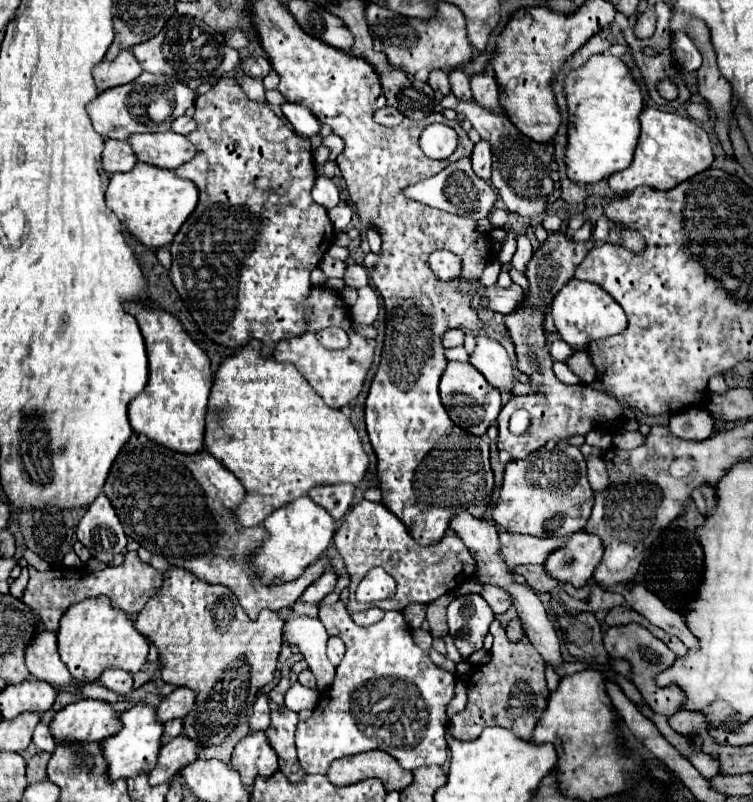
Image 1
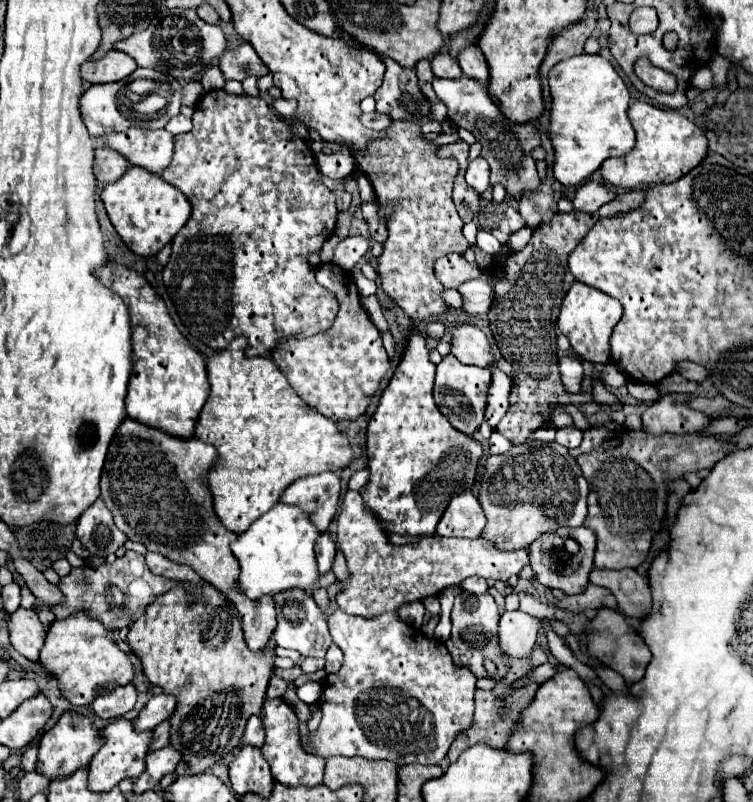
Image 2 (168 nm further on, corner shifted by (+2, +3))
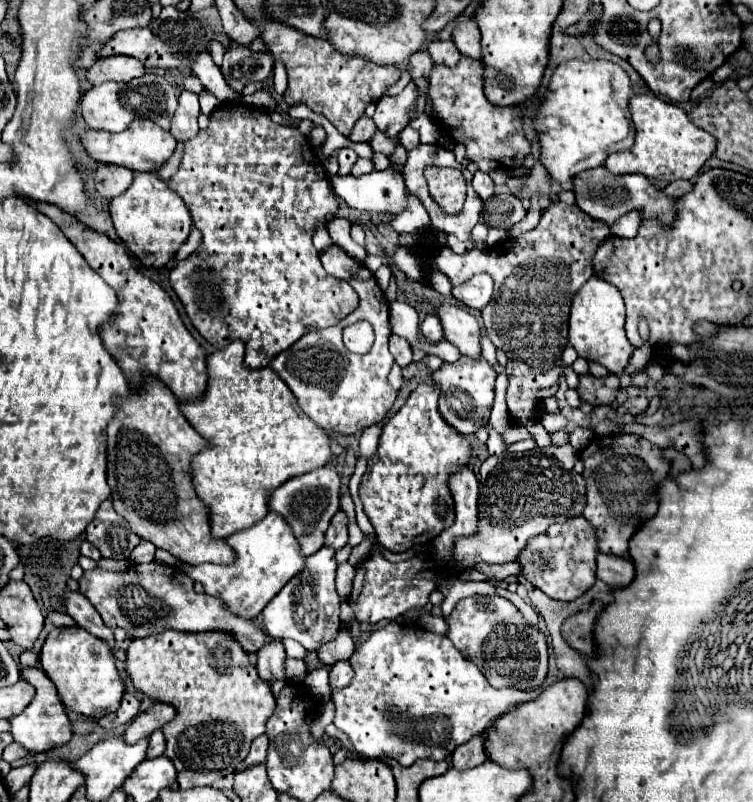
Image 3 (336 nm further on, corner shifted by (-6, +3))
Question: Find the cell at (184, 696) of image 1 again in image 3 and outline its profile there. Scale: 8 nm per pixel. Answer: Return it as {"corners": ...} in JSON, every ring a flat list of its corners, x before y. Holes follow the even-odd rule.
{"corners":[[154,702,152,708,148,708,146,712,138,714,132,724,128,726,128,730,124,732,124,740,128,744,138,742,140,738,148,738,154,730,162,728,164,724,168,724,172,718,176,716,176,708,172,704,166,702]]}

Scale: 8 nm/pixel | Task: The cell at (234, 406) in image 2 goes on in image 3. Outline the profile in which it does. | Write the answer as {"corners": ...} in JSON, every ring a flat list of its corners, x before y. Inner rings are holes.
{"corners":[[234,340,224,350,218,350,206,358,208,366,208,388,206,394,194,402,182,402,180,410,188,422,208,440,208,448,192,458,194,470,194,488,198,496,210,506,212,534,216,538,226,538,232,532,246,530,258,524,268,514,268,502,272,492,282,486,286,480,300,476,304,472,330,466,332,456,332,438,330,434,316,426,292,398,286,382,270,368,248,368,244,366,244,342]]}

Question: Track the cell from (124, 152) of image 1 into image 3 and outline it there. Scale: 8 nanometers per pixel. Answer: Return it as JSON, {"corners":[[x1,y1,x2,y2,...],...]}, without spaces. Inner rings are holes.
{"corners":[[100,164,96,170,96,190,100,196,104,198,114,198,122,192,128,190,128,186,132,184,132,170,128,170,126,166,112,166,112,164]]}

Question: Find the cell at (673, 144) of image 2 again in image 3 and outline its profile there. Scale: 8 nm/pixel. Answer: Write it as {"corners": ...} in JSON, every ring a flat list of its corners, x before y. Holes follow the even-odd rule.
{"corners":[[654,94,634,96,630,100,630,114,636,128,636,142,630,150,614,152,606,158,606,168,612,174,642,174,658,184,692,180,716,150,716,140,712,134,696,128,682,108,664,102]]}

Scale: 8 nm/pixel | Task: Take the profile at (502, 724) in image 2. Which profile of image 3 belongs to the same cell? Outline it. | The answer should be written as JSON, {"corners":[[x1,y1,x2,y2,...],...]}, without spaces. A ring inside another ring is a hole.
{"corners":[[494,720,486,726,486,730,484,730,482,734,474,736,470,742,458,746,458,748,452,752,452,764,454,764,454,768,466,770,466,768,470,768,470,766,478,766,478,764,482,764,484,760,488,760,484,742,486,742,486,734,488,734,488,728,490,728,490,726,494,726]]}

